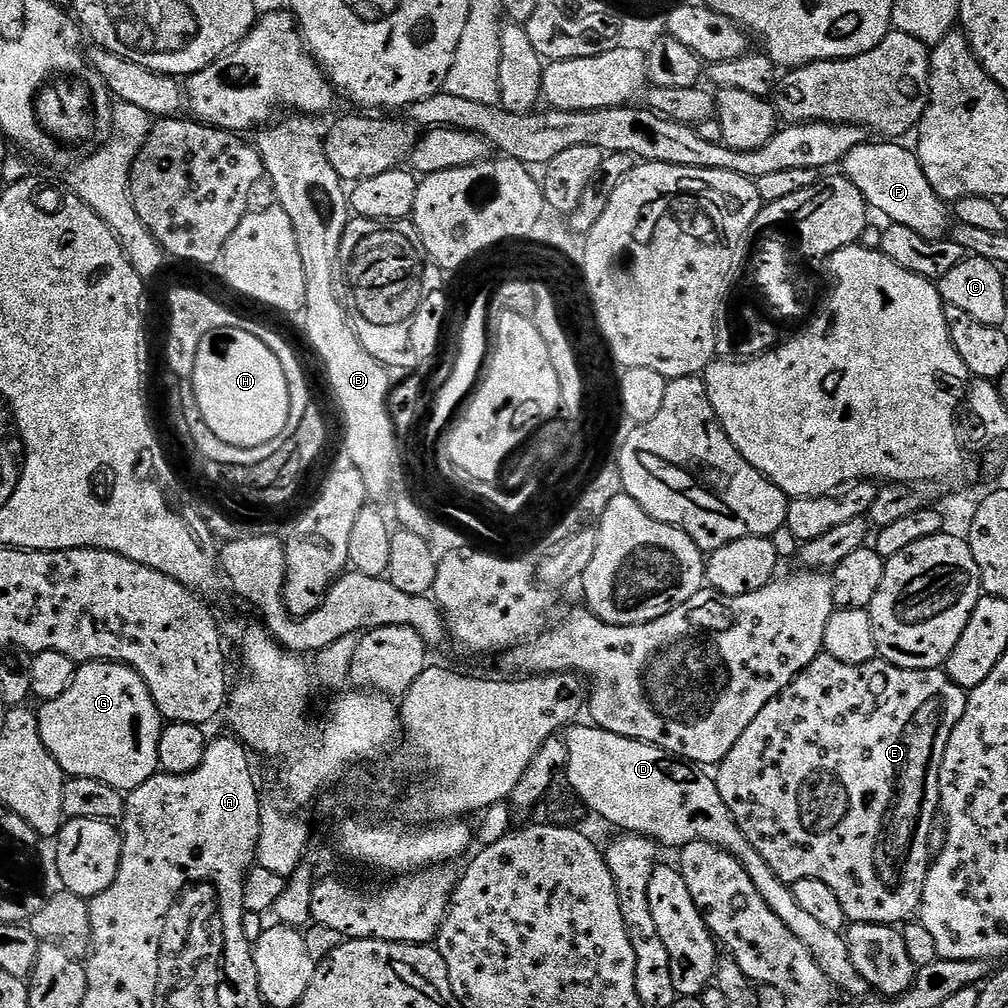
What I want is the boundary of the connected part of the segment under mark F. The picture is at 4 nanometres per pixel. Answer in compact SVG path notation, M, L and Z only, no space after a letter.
M865 142L854 146L850 154L846 154L842 161L842 175L862 194L862 198L867 202L869 209L873 213L881 212L885 216L885 221L910 226L914 234L922 234L922 238L927 240L943 240L950 232L950 208L949 205L936 193L934 186L926 178L926 174L920 169L920 159L916 156L911 147L903 148L900 142L876 142L871 144Z

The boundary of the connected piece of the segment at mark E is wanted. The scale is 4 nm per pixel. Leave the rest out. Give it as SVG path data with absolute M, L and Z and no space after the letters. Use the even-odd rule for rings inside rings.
M821 654L806 670L799 672L770 703L746 726L742 738L734 742L730 754L721 760L714 772L714 779L718 786L718 794L722 794L722 802L732 812L732 817L742 834L766 858L766 866L782 878L782 882L789 886L802 882L806 878L814 878L818 882L826 882L834 894L838 894L838 902L842 902L842 910L846 918L853 924L891 924L903 925L911 921L920 911L920 899L924 883L928 877L930 867L930 852L928 843L932 840L932 826L938 820L940 806L940 767L942 758L946 754L946 742L950 742L952 728L962 718L968 705L965 689L959 688L948 676L947 671L940 668L914 670L913 668L899 668L888 660L874 659L861 664L847 664L838 662L838 658ZM926 782L924 794L908 792L908 786Z

